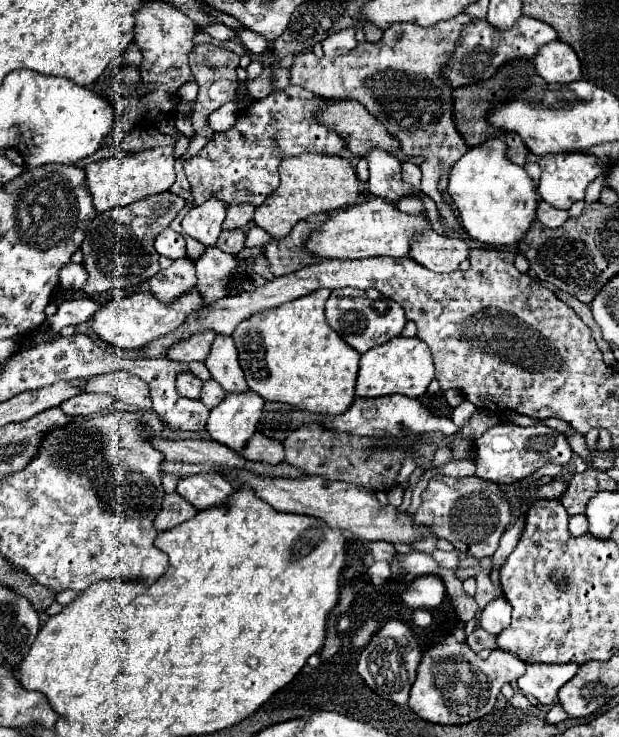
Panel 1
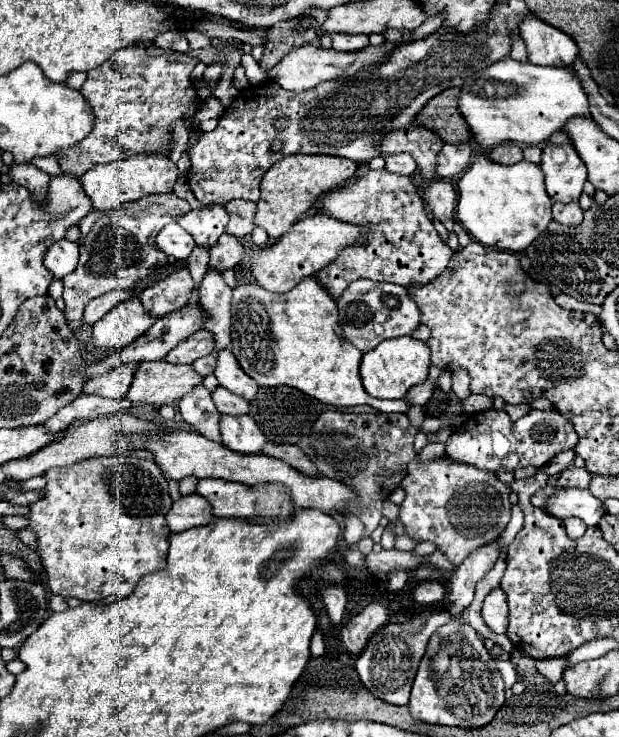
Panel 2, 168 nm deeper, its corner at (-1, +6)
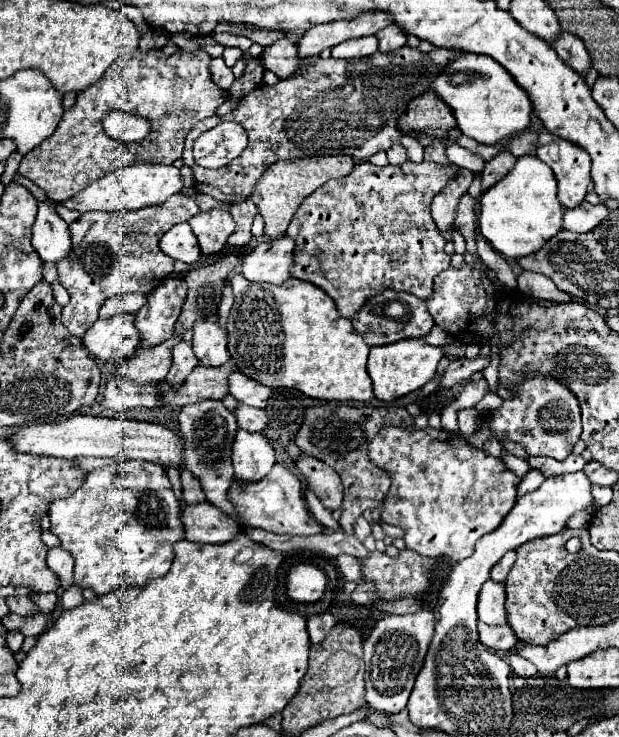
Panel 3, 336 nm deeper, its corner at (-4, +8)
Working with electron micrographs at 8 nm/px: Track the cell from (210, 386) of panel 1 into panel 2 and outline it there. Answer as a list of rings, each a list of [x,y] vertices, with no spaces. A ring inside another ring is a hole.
[[[217,387],[211,395],[213,395],[213,401],[215,401],[219,413],[223,413],[223,415],[235,415],[237,417],[237,415],[249,413],[249,403],[243,397],[235,395],[223,387]]]

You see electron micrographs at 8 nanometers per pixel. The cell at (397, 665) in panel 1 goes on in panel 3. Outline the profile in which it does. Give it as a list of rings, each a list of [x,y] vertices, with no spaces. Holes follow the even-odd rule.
[[[420,609],[412,615],[388,615],[376,623],[372,633],[364,639],[366,663],[366,703],[384,713],[400,713],[406,709],[414,679],[424,663],[428,645],[434,637],[434,611]]]

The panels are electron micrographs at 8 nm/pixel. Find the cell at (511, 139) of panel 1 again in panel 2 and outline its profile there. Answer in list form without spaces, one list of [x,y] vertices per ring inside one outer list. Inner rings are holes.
[[[503,143],[489,151],[489,159],[495,163],[501,163],[501,165],[511,165],[511,163],[519,163],[523,159],[523,151],[515,143]]]

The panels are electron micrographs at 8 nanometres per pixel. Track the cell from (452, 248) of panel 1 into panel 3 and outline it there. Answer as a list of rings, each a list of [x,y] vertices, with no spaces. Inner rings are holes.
[[[360,161],[350,175],[334,181],[330,179],[302,201],[286,231],[298,243],[298,251],[294,251],[294,277],[310,281],[326,291],[334,299],[338,311],[348,319],[370,295],[376,295],[386,287],[426,299],[434,287],[434,277],[450,267],[450,257],[444,253],[446,241],[432,221],[430,203],[454,173],[454,165],[442,167],[430,161],[406,161],[402,167],[378,167],[370,161]]]

